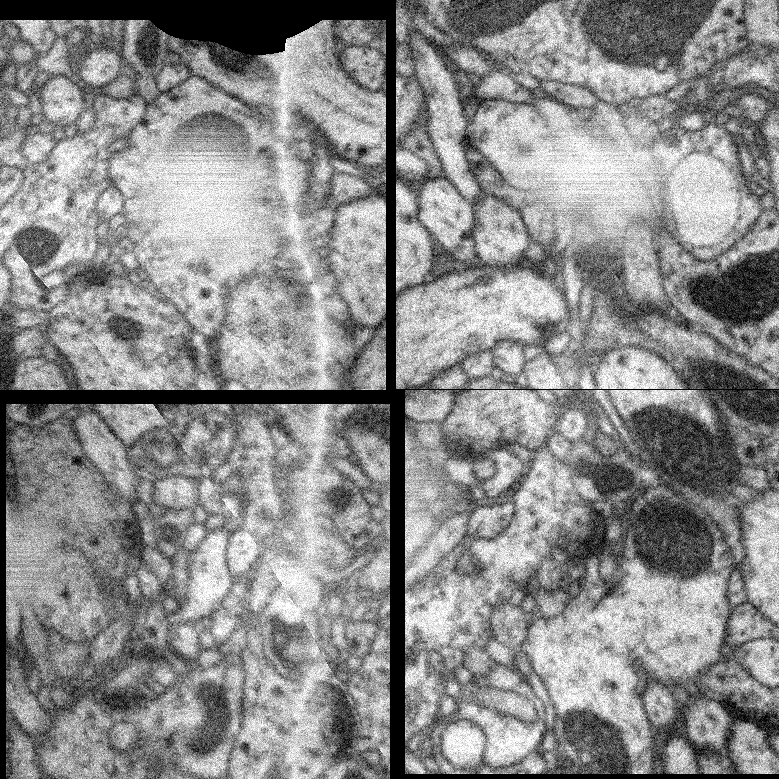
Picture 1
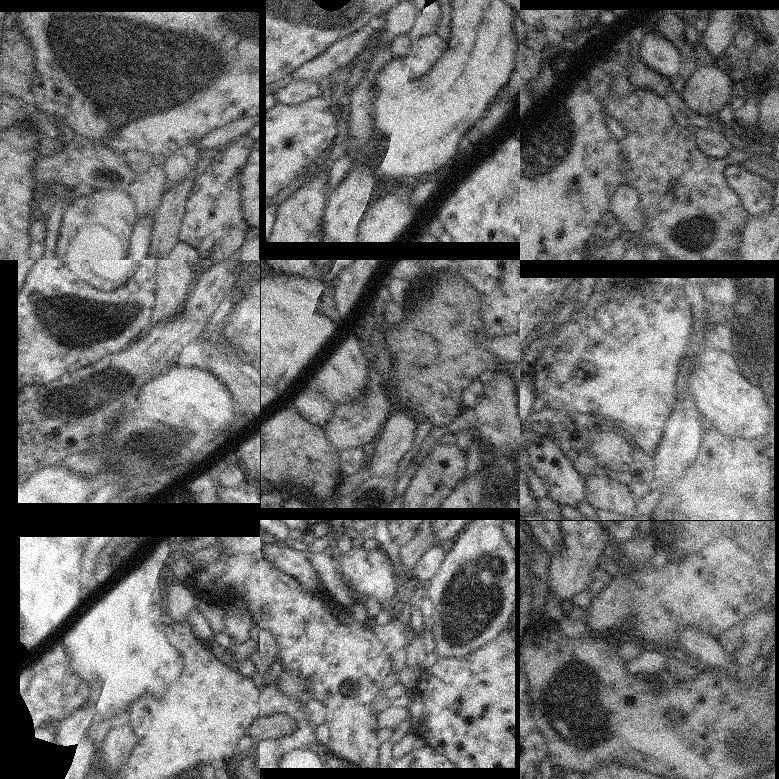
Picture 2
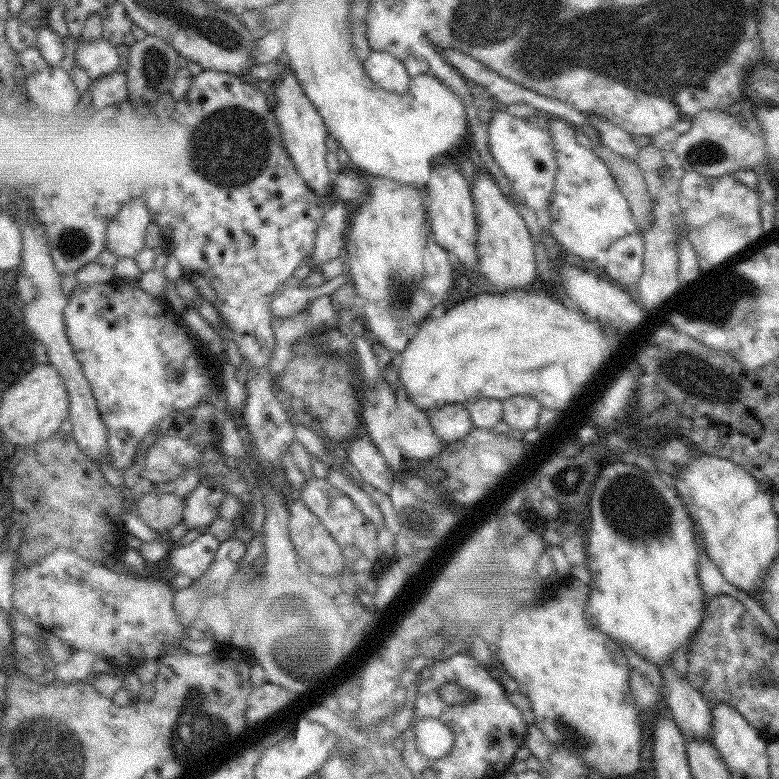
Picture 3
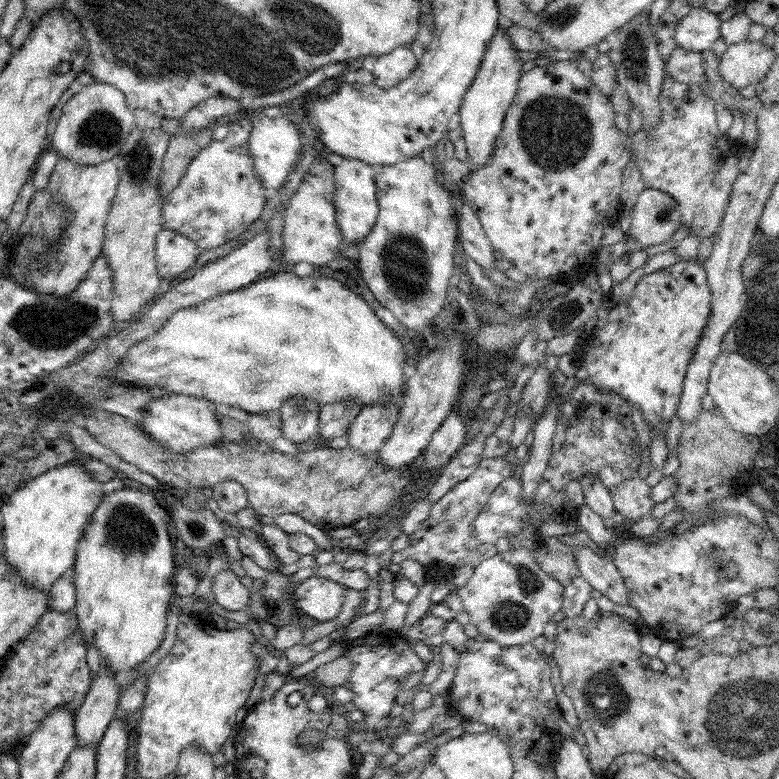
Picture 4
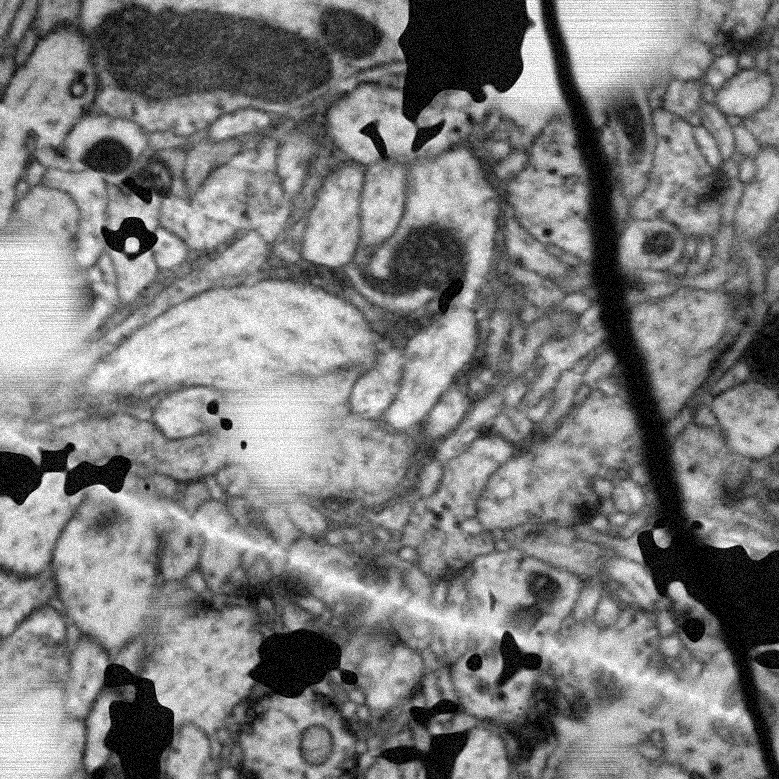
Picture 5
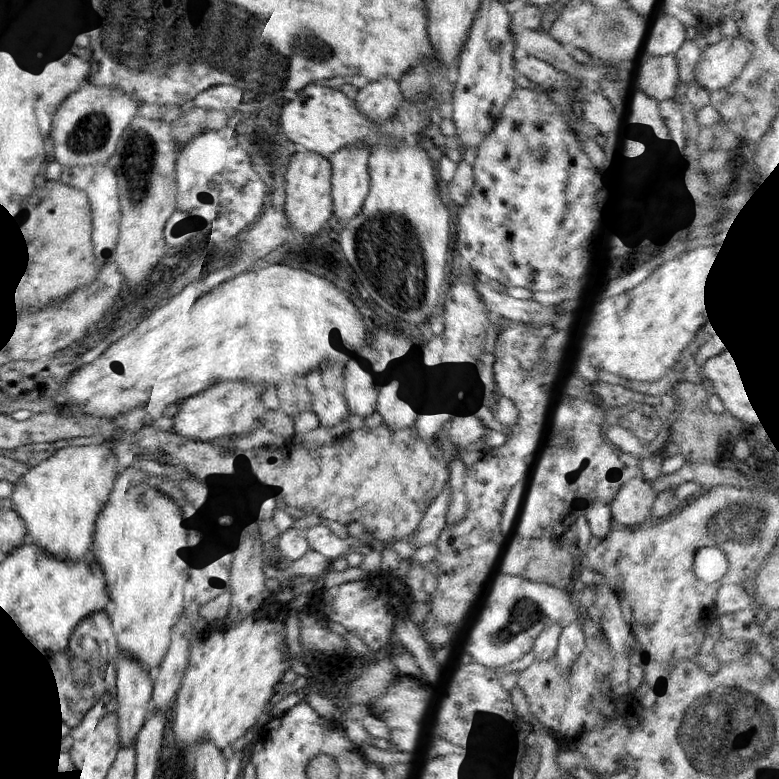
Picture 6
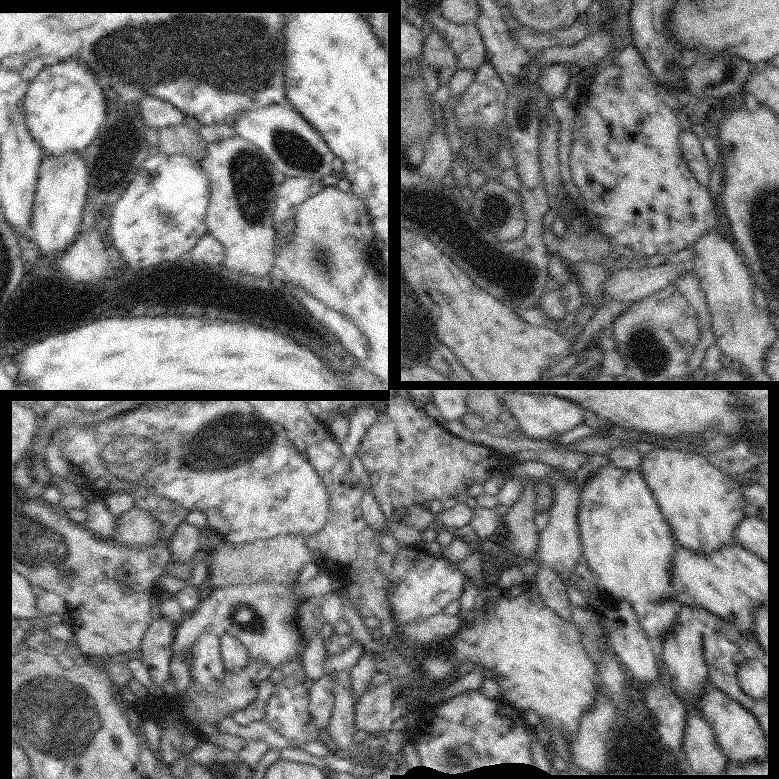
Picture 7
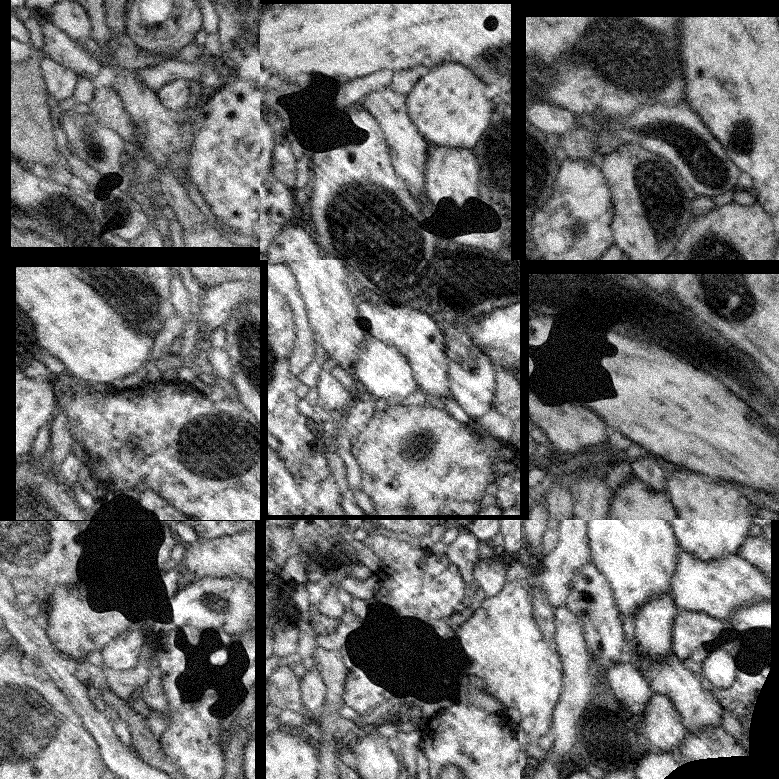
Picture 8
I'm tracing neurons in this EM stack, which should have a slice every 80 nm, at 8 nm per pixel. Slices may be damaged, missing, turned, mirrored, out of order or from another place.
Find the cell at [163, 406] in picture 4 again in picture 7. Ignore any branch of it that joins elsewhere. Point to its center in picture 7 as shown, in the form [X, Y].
[543, 416]

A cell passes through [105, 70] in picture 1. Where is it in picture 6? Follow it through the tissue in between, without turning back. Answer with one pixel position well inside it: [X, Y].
[663, 38]

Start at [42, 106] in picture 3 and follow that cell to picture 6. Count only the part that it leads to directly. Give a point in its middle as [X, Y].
[717, 65]

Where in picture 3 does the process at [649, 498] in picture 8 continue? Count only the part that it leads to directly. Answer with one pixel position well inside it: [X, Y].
[643, 555]

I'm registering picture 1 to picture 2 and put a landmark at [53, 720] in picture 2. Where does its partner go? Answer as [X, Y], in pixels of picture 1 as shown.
[726, 700]

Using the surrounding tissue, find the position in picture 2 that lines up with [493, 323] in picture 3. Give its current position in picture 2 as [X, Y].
[307, 302]

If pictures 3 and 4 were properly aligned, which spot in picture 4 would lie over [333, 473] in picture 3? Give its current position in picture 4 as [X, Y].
[473, 457]

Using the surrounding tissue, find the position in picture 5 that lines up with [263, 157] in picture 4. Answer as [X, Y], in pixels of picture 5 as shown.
[283, 172]

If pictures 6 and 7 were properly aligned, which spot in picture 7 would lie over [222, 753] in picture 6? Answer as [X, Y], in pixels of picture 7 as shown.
[575, 739]

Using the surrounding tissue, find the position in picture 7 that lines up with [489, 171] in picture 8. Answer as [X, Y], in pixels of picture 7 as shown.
[95, 176]

